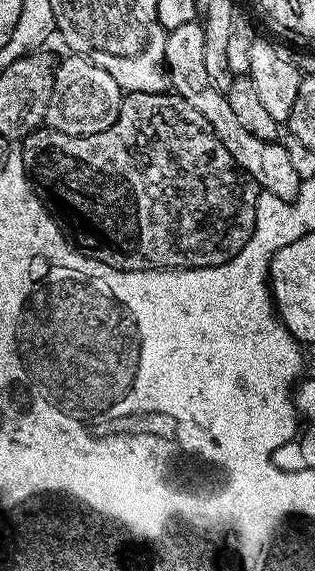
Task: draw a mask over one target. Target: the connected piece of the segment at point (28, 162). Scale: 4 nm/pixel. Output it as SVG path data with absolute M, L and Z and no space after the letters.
M129 91L120 100L120 112L110 129L102 129L102 133L93 135L67 135L61 131L41 129L24 136L20 153L24 158L24 172L44 200L53 219L60 225L61 231L85 255L93 255L98 261L123 271L149 271L155 267L213 267L219 263L228 263L244 246L254 233L256 224L256 202L260 196L260 188L246 172L237 167L234 157L222 145L220 138L214 133L210 121L175 93L138 93Z

